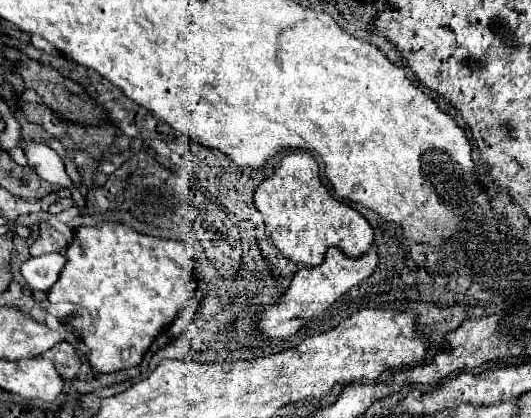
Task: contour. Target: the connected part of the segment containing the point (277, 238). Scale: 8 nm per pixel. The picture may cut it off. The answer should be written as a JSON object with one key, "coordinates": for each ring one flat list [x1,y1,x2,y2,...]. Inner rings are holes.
{"coordinates":[[305,151,287,153,279,161,275,173,255,189,255,207,263,213,267,235,277,249,287,259,309,267,321,265,329,247,339,247,347,257,361,257,373,245,373,229,367,219,333,197,321,181,315,157]]}

